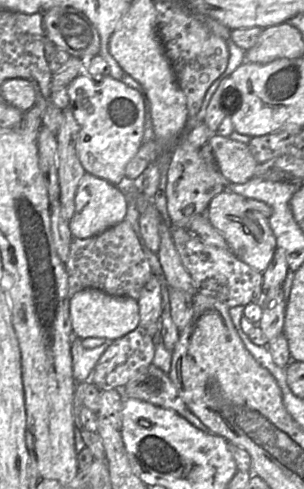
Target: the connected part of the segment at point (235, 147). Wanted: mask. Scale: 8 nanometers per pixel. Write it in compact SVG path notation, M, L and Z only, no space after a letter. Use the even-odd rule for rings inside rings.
M217 134L211 135L208 144L217 159L219 169L232 184L244 184L255 177L258 162L247 144Z

